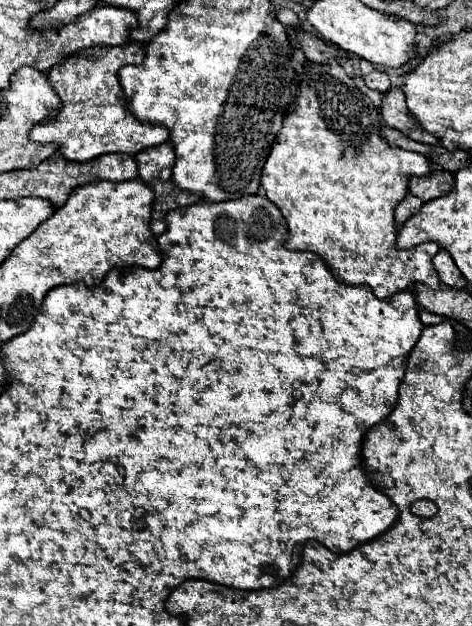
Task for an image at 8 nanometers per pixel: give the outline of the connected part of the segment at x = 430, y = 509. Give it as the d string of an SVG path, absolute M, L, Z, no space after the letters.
M421 500L421 504L413 505L413 513L424 518L434 517L436 515L436 505L430 500Z

